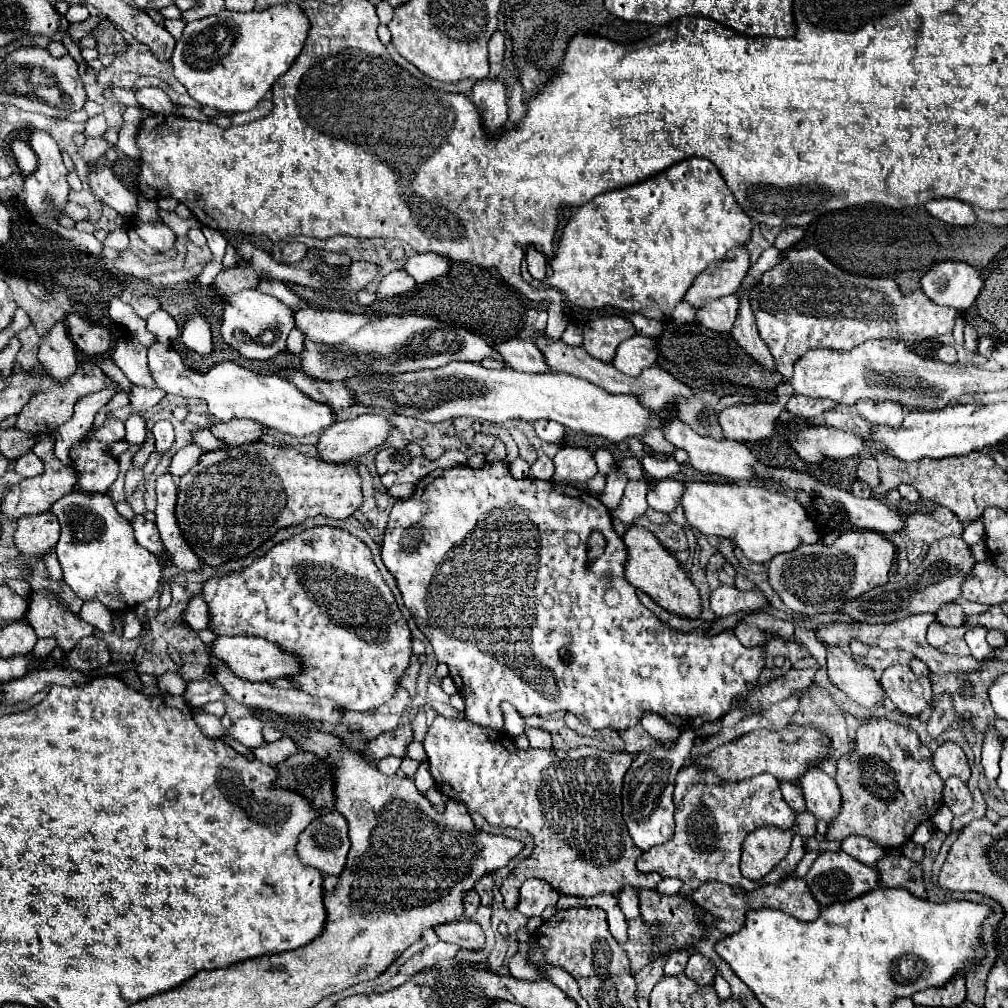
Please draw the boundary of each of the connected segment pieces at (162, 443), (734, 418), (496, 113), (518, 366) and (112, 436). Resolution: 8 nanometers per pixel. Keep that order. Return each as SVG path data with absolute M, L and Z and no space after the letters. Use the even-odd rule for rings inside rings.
M159 421L153 427L153 435L155 435L155 451L159 455L165 455L167 451L171 451L175 437L173 437L173 425L169 421Z
M737 403L719 413L719 423L727 439L737 441L761 441L771 437L773 421L783 411L777 403Z
M481 79L473 85L471 101L479 107L483 123L491 133L497 133L507 121L505 85L495 79Z
M511 339L495 345L495 349L503 355L503 359L515 369L523 373L551 373L541 351L529 339Z
M111 417L107 419L103 425L99 427L91 427L87 431L87 435L83 437L83 441L75 443L69 451L69 457L73 461L73 467L77 467L79 471L79 489L85 491L85 493L107 493L109 487L113 485L113 481L117 479L119 475L119 463L117 459L109 453L111 445L125 439L125 423Z

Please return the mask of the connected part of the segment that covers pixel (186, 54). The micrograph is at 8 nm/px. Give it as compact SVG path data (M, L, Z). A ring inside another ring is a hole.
M295 3L275 5L263 11L247 11L247 13L223 9L219 15L209 15L205 19L185 25L183 37L177 41L177 47L171 57L173 73L187 87L189 95L197 103L225 113L249 111L265 97L265 93L273 87L273 83L289 71L291 63L295 63L307 39L307 31L309 31L309 21L303 9Z

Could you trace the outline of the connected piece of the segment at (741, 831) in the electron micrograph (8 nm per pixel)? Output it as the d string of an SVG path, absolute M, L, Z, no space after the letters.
M683 767L675 781L675 835L663 845L651 847L645 851L639 861L637 869L641 871L655 871L661 877L677 877L683 881L681 895L691 895L697 887L701 887L705 881L721 881L733 887L741 887L745 891L751 891L755 887L763 887L769 883L777 883L783 875L791 873L801 857L805 855L803 849L803 837L793 835L791 849L787 857L771 869L763 879L751 881L741 875L739 859L741 859L741 845L749 833L763 825L777 825L781 829L793 829L797 811L793 811L781 791L779 781L769 775L757 775L739 783L729 783L715 779L715 775L701 771L697 767Z

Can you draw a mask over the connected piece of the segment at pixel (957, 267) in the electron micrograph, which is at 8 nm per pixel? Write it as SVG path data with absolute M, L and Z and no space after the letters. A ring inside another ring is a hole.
M943 261L921 279L921 289L933 303L959 311L973 305L981 287L983 281L977 269L961 261Z

